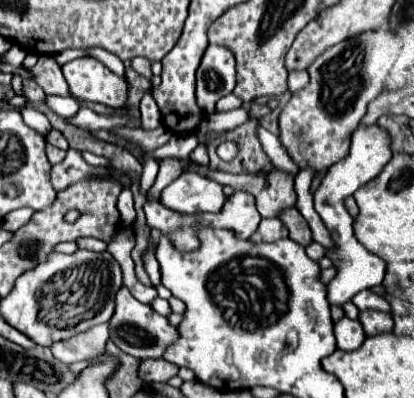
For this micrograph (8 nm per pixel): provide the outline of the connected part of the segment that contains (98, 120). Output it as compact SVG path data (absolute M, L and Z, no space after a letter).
M82 107L74 117L68 119L70 125L76 125L80 129L86 129L86 131L98 131L98 129L112 129L112 127L120 127L120 125L128 125L128 127L138 127L140 125L140 113L138 109L130 109L130 115L132 119L124 119L124 117L118 117L118 115L98 115L86 107Z

